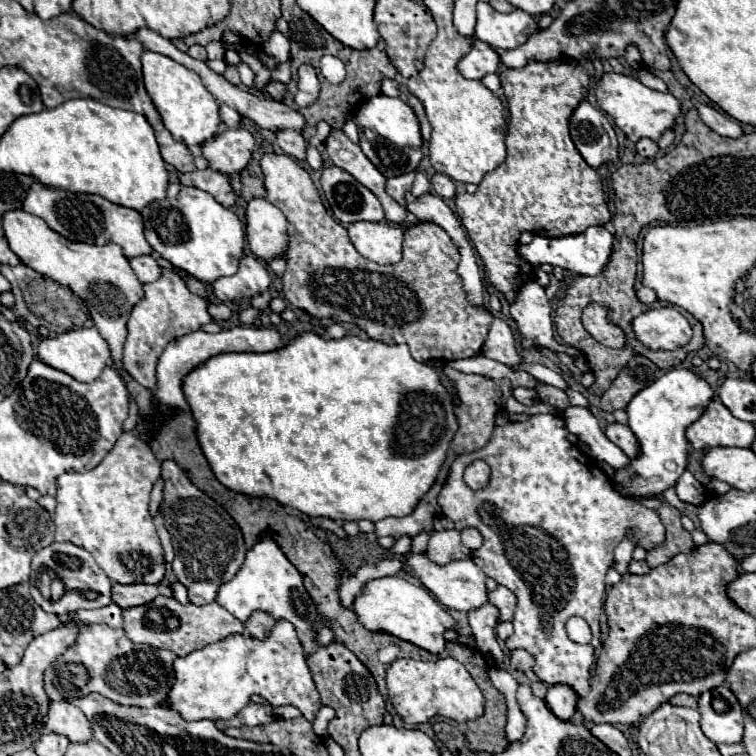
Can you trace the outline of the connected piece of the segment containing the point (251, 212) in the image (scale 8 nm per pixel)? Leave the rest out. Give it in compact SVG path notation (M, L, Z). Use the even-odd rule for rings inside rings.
M255 197L247 203L245 213L247 241L255 257L269 261L275 255L283 255L287 249L287 219L279 207L267 199Z

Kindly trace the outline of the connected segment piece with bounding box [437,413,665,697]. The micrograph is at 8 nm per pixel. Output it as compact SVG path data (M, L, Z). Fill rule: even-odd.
M545 413L545 415L531 415L527 421L519 421L519 423L509 423L505 427L495 427L489 443L483 447L483 449L477 449L469 455L459 455L455 459L455 463L451 465L451 473L449 473L449 479L447 483L443 485L437 501L441 505L441 511L445 517L449 517L455 527L477 527L483 535L483 545L479 549L473 551L473 561L475 565L479 565L483 569L483 573L491 579L495 579L499 585L505 585L509 591L515 593L517 597L517 609L515 609L515 617L513 617L513 627L515 627L515 633L505 641L507 649L525 649L529 651L533 657L535 657L535 675L539 677L541 683L547 683L547 685L569 685L579 697L585 697L589 693L589 671L591 671L591 665L593 665L593 651L595 647L601 645L599 637L601 637L601 631L599 631L599 615L603 613L603 603L605 603L605 573L607 569L613 565L613 551L615 551L615 545L625 537L625 531L629 527L635 527L637 529L637 539L639 539L639 545L645 547L645 549L651 549L655 545L659 545L663 539L665 539L665 527L661 525L659 517L655 511L643 507L639 501L635 499L625 499L621 493L617 493L617 489L611 485L609 477L597 469L597 465L587 457L583 455L569 439L569 431L565 427L565 419L561 413ZM475 459L483 459L491 465L491 481L485 489L481 491L473 491L465 481L463 481L463 471L465 467L475 461ZM569 617L581 617L589 623L591 631L593 631L593 641L589 645L575 645L567 631L565 631L565 621Z

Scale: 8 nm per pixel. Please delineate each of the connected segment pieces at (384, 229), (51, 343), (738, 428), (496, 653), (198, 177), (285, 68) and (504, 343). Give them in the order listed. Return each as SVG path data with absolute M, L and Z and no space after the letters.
M357 221L349 225L349 239L355 249L369 261L379 265L395 265L401 261L403 227L389 221Z
M97 327L91 329L73 329L67 333L61 333L57 337L47 337L39 343L37 347L37 357L41 361L45 361L47 365L53 365L55 369L61 369L65 373L69 373L71 377L75 377L77 381L83 383L93 383L101 371L111 365L111 351L109 351L109 343L99 335Z
M713 399L705 413L687 427L687 441L703 453L715 447L751 447L753 437L753 423L733 417L719 399Z
M485 603L483 607L469 611L467 617L469 617L471 631L473 631L475 639L477 639L477 647L479 647L479 649L487 649L487 651L493 655L493 659L495 659L499 665L503 665L505 653L503 653L503 649L499 647L499 643L497 643L497 639L495 639L497 607Z
M203 169L203 171L191 171L191 173L181 173L181 185L187 187L197 187L201 191L207 191L209 195L215 197L217 203L223 207L231 207L235 203L235 193L229 185L229 179L213 169Z
M289 57L286 62L271 69L270 80L281 81L282 83L288 84L291 80L290 62L291 57Z
M495 317L491 329L489 329L489 335L487 335L487 341L483 345L483 355L489 357L489 359L495 359L495 361L501 361L509 367L513 365L519 365L521 363L521 357L515 349L515 339L513 339L513 333L509 329L509 325Z

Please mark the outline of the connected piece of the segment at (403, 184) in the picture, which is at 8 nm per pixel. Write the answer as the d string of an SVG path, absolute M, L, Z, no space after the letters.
M413 171L413 173L399 175L399 177L391 177L391 179L387 179L387 183L385 183L385 191L387 191L395 201L399 201L401 205L405 205L403 195L405 195L405 191L411 189L413 177L415 177L415 171Z

